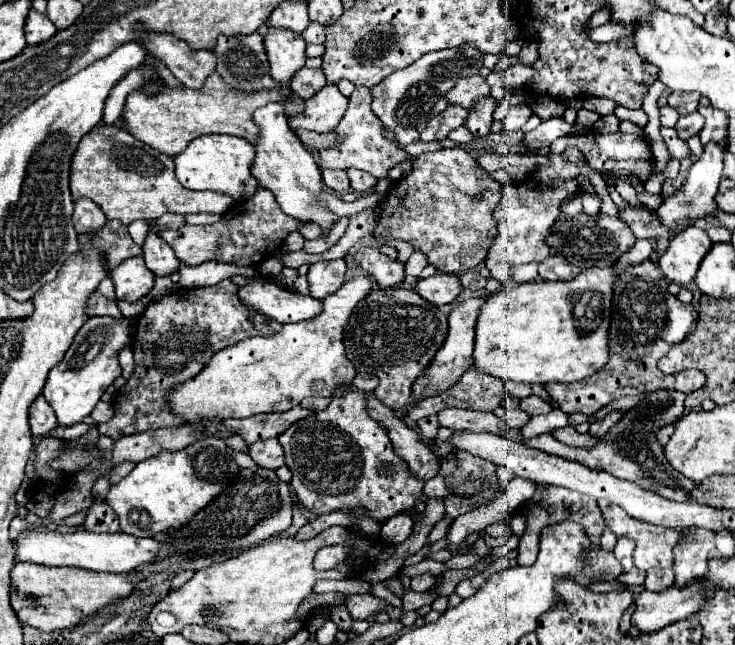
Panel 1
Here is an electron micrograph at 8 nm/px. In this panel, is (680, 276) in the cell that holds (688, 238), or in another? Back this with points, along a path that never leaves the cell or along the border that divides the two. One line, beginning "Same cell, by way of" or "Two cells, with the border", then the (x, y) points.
Same cell, by way of (681, 257)

